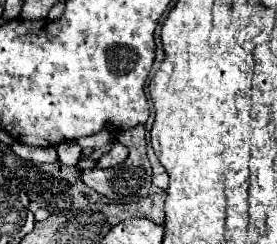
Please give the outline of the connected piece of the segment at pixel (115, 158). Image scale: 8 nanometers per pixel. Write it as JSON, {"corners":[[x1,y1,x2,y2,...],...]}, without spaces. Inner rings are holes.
{"corners":[[114,143,114,147,112,147,106,155,100,157,100,161,98,161,96,167,108,169,108,167,114,167,114,165,118,165,118,163,124,163,126,157,128,157,128,149,126,149,124,145,120,145,120,143]]}

